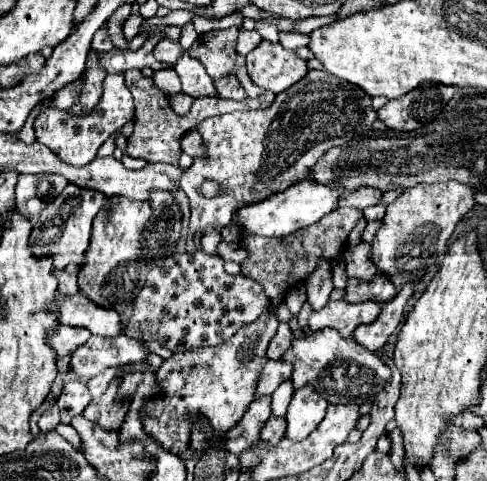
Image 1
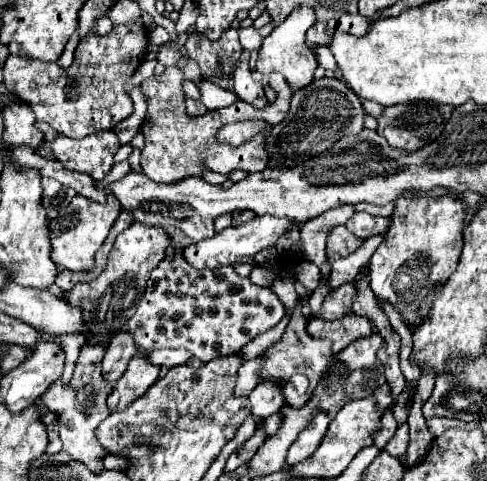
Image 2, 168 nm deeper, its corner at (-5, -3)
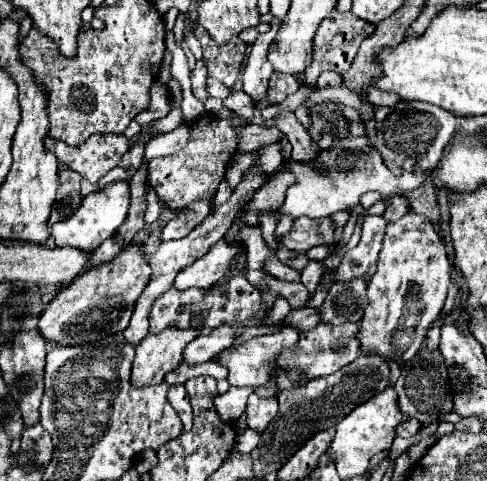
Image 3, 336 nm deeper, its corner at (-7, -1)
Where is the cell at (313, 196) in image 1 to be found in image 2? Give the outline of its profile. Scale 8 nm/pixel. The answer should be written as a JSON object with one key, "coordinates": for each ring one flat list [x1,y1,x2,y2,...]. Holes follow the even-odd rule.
{"coordinates":[[254,218,242,226,230,226,218,234,214,234,212,238,206,238,202,242,192,242,184,252,182,256,186,258,186,262,196,268,196,270,216,270,218,266,234,266,240,258,248,258,248,256,254,256,258,254,260,250,264,248,270,248,270,246,276,246,278,238,288,232,290,228,290,222,282,222,282,218]]}

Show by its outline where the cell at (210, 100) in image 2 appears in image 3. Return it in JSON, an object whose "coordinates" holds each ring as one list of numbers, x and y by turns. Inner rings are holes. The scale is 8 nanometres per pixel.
{"coordinates":[[232,90,232,94,224,98,224,106,234,114,244,116,250,124,252,124,252,104,254,104,252,98,248,98,244,90]]}

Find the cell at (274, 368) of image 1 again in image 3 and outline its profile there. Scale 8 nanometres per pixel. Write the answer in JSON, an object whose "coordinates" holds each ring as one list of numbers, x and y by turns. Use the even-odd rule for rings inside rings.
{"coordinates":[[252,392,252,396,248,398,248,426,254,430,264,430,276,416,278,412,278,400,276,396,272,398,260,398,258,394]]}

